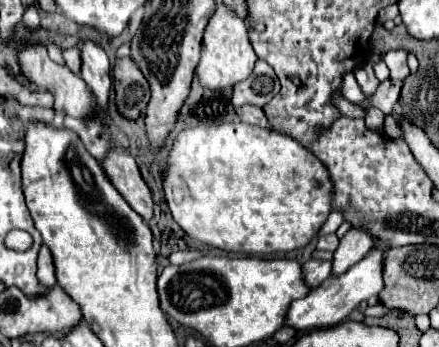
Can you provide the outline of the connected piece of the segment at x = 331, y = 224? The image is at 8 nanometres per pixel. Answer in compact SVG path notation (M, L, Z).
M334 210L321 227L318 236L335 233L340 225L344 222L343 214L339 210Z

